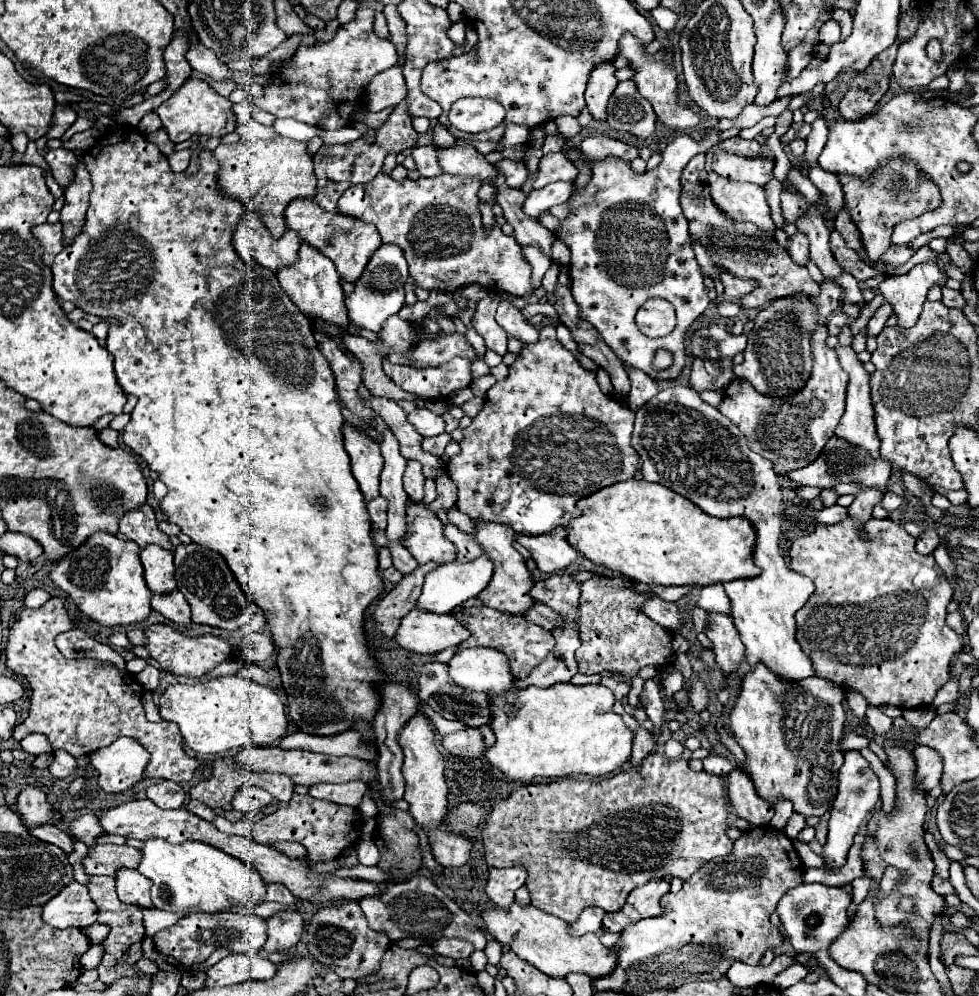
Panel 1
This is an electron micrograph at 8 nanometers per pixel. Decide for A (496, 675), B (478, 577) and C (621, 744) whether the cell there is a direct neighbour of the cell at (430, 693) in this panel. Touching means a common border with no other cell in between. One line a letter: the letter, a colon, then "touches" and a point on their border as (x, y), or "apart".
A: touches (459, 686)
B: apart
C: touches (488, 708)

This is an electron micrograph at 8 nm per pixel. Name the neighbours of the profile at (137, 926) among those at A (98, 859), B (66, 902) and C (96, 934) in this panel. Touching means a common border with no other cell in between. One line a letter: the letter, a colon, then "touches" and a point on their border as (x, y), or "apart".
A: touches (102, 875)
B: touches (93, 902)
C: touches (107, 925)

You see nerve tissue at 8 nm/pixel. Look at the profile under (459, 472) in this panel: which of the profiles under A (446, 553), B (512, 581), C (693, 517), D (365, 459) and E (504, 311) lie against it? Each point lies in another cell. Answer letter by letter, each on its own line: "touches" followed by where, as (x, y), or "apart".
A: apart
B: touches (485, 521)
C: touches (607, 485)
D: apart
E: touches (536, 341)

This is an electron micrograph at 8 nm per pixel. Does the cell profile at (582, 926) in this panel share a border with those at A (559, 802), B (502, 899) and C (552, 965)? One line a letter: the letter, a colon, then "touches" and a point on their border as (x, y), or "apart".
A: touches (585, 908)
B: apart
C: touches (581, 935)

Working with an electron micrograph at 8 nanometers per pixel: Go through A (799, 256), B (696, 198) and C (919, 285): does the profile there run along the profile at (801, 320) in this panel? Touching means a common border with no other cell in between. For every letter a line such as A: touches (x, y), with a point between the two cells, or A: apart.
A: apart
B: touches (785, 296)
C: apart

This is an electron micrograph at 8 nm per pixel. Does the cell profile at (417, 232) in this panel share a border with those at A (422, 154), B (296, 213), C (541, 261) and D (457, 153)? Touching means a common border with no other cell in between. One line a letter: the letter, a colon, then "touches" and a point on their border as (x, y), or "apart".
A: touches (432, 176)
B: touches (363, 221)
C: touches (529, 265)
D: touches (464, 175)

